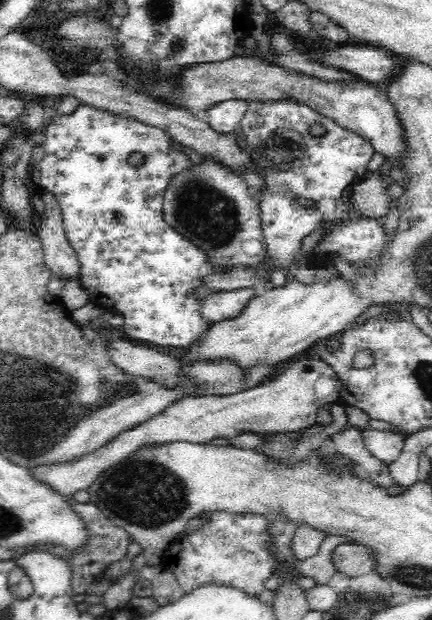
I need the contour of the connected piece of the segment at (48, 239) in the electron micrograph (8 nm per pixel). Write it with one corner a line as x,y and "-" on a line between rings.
41,192
41,196
45,208
40,216
40,230
36,233
43,248
43,264
52,277
77,280
80,265
66,236
61,209
54,195

